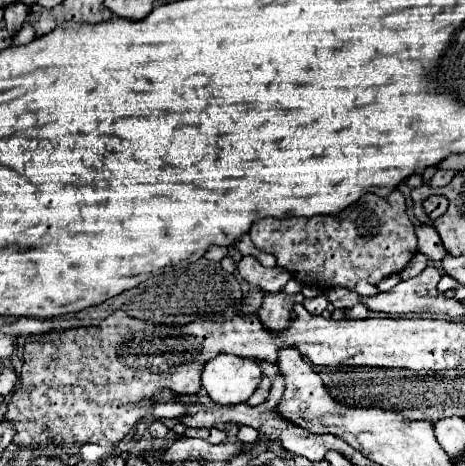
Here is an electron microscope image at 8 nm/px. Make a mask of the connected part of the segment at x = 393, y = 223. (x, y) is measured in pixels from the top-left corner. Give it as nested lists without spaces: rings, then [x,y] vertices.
[[[393,191],[389,197],[377,197],[373,193],[363,195],[355,205],[347,207],[341,215],[319,215],[319,217],[289,217],[289,219],[273,219],[265,217],[259,219],[251,231],[249,237],[253,245],[263,251],[277,257],[277,265],[287,269],[295,279],[299,279],[305,285],[313,285],[321,291],[331,287],[347,287],[355,289],[357,281],[367,281],[371,285],[377,285],[383,277],[399,273],[405,269],[405,265],[413,259],[417,253],[417,235],[415,225],[409,221],[405,213],[405,199],[401,191]]]

